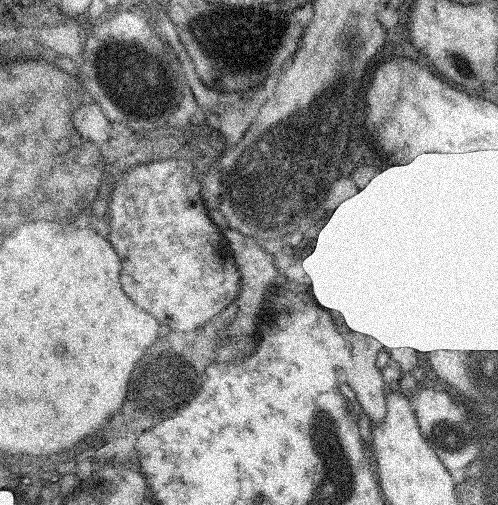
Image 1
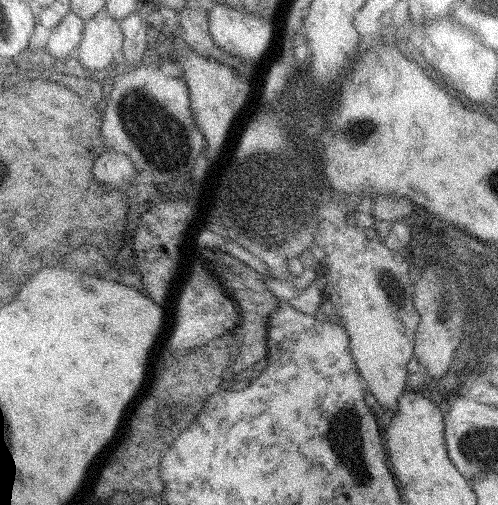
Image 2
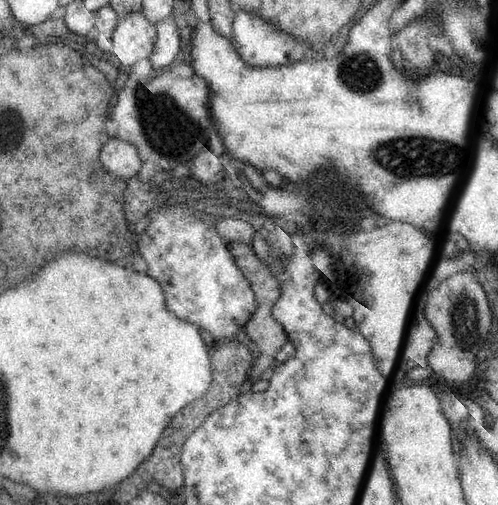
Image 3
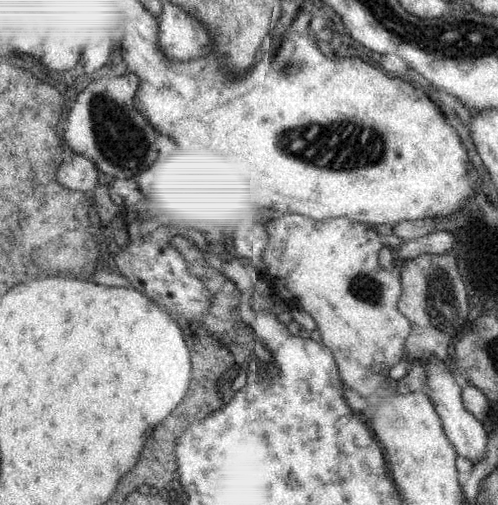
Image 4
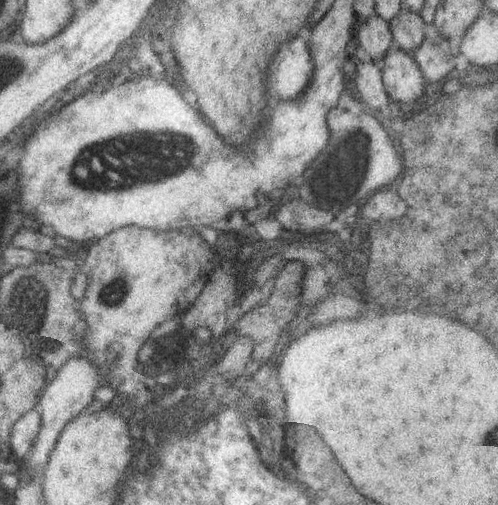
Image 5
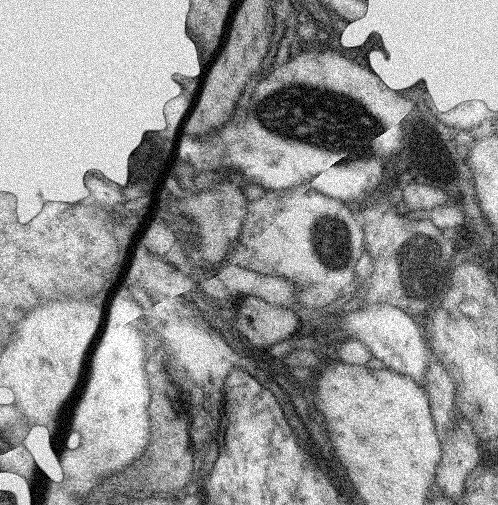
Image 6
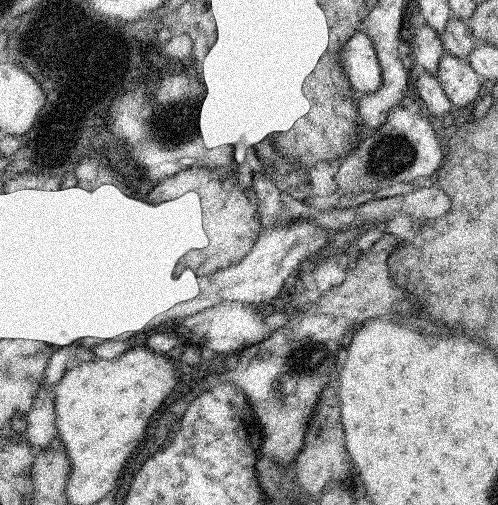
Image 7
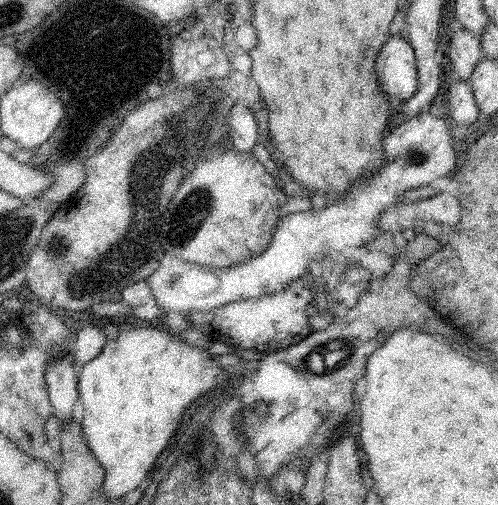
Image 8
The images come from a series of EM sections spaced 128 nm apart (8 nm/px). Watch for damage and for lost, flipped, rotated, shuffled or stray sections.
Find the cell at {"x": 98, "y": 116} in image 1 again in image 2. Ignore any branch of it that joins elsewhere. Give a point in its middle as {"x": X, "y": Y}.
{"x": 113, "y": 169}

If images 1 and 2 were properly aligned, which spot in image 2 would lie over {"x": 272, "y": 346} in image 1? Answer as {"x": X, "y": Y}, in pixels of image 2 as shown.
{"x": 291, "y": 373}

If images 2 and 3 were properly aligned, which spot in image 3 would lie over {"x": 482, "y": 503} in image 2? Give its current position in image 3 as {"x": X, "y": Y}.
{"x": 484, "y": 502}

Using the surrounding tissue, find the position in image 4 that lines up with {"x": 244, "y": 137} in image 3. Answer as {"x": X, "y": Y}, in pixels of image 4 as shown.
{"x": 188, "y": 121}

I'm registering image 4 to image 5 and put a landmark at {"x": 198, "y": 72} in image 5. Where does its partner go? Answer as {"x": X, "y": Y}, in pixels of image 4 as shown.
{"x": 255, "y": 29}

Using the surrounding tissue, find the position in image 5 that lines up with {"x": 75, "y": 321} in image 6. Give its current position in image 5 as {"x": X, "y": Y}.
{"x": 418, "y": 347}

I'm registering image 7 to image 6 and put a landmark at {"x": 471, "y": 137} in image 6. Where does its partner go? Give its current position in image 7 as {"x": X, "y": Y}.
{"x": 5, "y": 131}

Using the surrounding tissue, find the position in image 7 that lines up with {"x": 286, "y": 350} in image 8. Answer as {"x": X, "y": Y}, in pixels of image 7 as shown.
{"x": 261, "y": 351}

